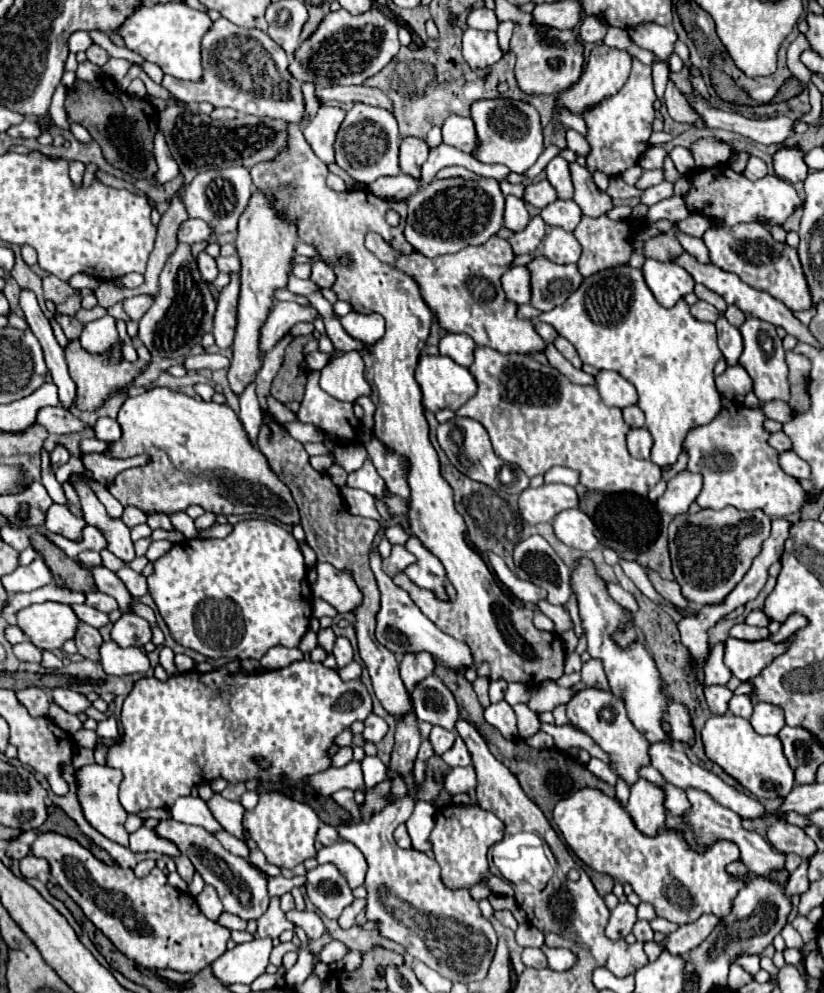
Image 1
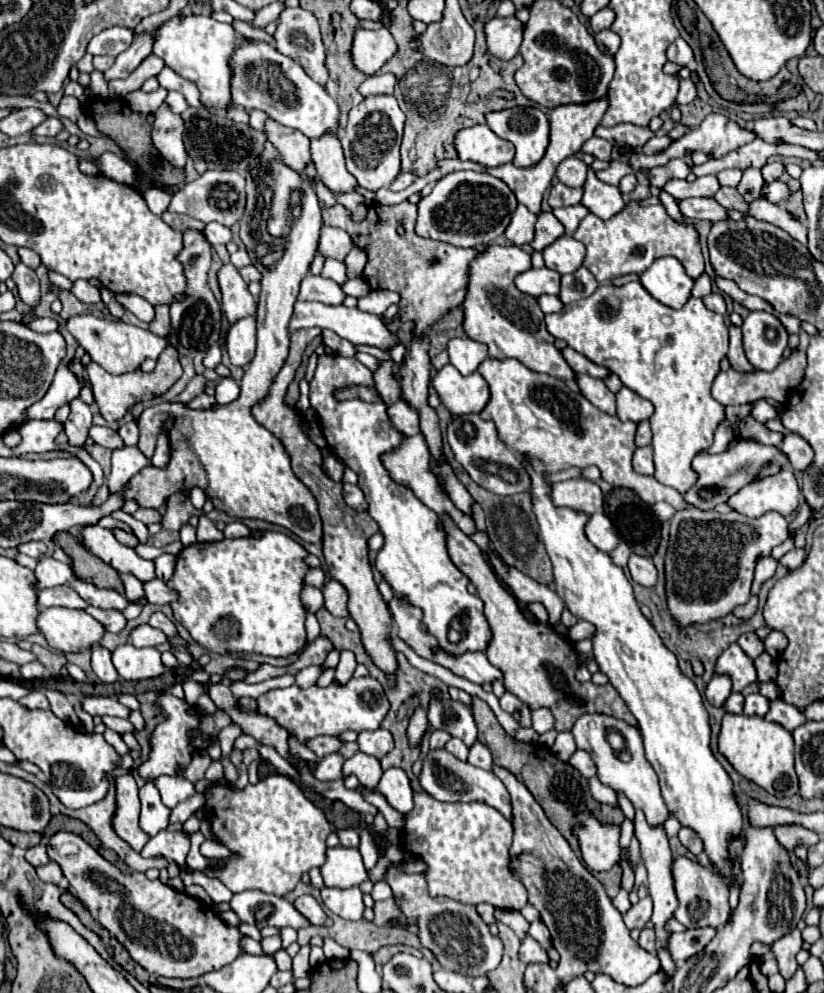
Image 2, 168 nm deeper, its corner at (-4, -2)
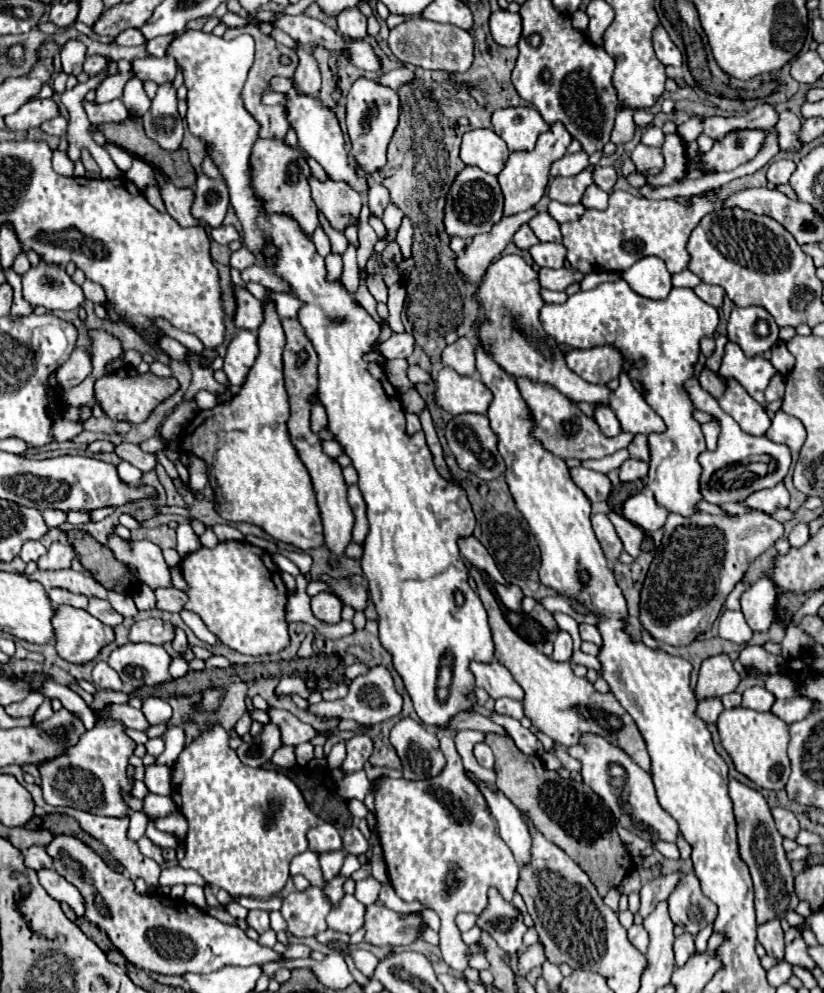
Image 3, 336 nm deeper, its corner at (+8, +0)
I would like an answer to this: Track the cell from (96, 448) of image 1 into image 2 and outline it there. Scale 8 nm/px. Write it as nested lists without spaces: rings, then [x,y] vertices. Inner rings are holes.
[[[120,447],[112,451],[112,473],[106,477],[106,483],[112,493],[116,493],[130,477],[140,469],[148,467],[150,461],[136,447]]]

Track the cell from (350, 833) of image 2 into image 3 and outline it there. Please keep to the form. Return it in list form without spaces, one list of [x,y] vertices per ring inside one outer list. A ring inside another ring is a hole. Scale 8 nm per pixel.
[[[350,827],[344,831],[344,849],[352,855],[364,855],[370,849],[368,839],[362,835],[360,829]]]

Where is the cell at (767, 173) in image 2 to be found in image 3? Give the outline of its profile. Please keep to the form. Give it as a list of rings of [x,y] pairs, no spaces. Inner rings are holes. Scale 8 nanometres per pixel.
[[[790,159],[774,161],[774,163],[770,163],[770,169],[768,169],[768,181],[774,185],[784,185],[784,183],[788,183],[794,169],[796,169],[796,163]]]

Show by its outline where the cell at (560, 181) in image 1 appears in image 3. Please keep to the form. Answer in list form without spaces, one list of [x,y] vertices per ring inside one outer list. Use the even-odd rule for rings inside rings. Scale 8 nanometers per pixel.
[[[584,151],[580,153],[574,153],[574,155],[564,155],[562,159],[554,161],[552,163],[552,169],[550,169],[550,175],[554,177],[574,177],[578,175],[580,171],[584,171],[588,167],[588,155]]]

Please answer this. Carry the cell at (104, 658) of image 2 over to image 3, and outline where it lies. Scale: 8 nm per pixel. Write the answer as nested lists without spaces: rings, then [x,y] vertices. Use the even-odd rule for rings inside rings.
[[[104,661],[96,663],[94,671],[92,671],[92,679],[94,685],[98,689],[114,689],[114,691],[122,691],[122,679],[118,677],[118,673]]]

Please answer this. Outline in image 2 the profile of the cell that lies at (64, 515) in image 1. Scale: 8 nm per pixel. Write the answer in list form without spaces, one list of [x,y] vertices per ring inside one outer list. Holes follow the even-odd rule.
[[[86,525],[78,535],[80,543],[94,555],[100,557],[104,563],[112,565],[116,571],[132,573],[140,581],[154,579],[154,563],[140,559],[134,549],[120,545],[112,533],[100,525]]]

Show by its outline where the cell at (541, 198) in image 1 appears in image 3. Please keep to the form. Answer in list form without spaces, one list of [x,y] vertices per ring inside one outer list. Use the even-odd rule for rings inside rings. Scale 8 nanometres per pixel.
[[[584,169],[574,177],[554,177],[554,181],[548,185],[548,197],[566,205],[580,203],[588,185],[592,185],[590,169]]]

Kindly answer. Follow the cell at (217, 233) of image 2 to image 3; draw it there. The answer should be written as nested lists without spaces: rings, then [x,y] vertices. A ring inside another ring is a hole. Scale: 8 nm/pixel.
[[[224,225],[218,227],[218,229],[212,229],[210,237],[212,237],[216,243],[222,243],[222,245],[228,245],[228,243],[240,239],[240,235],[238,235],[238,231],[236,231],[234,227],[224,227]]]

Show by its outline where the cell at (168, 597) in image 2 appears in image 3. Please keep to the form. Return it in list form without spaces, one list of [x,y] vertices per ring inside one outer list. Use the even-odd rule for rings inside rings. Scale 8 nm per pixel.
[[[168,587],[168,589],[156,589],[156,599],[158,599],[158,609],[180,613],[188,601],[188,595],[180,589]]]

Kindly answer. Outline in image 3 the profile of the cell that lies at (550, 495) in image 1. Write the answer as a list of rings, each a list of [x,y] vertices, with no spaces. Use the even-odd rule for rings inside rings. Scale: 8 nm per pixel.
[[[574,467],[570,473],[574,483],[588,495],[590,501],[608,501],[612,493],[612,481],[608,475],[586,467]]]

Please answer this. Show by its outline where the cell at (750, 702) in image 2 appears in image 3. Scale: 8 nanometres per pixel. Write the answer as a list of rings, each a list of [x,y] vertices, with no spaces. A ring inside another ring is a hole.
[[[750,687],[742,693],[742,705],[748,707],[748,709],[754,709],[754,711],[770,711],[772,709],[772,703],[776,701],[776,697],[766,689],[766,687]]]

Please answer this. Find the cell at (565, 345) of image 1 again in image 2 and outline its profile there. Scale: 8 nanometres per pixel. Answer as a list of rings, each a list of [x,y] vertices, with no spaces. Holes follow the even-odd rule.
[[[564,347],[562,349],[562,355],[566,359],[566,363],[576,371],[576,373],[586,373],[590,377],[596,377],[596,379],[602,379],[606,377],[610,371],[606,367],[600,367],[600,365],[594,365],[592,361],[588,361],[584,355],[580,355],[578,351],[570,349],[570,347]]]

